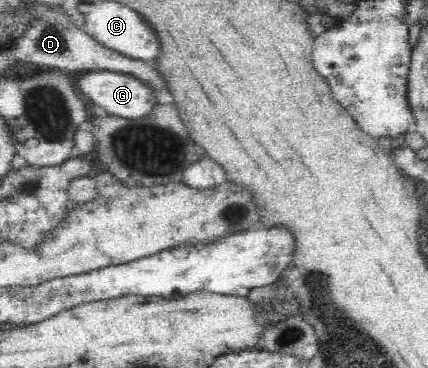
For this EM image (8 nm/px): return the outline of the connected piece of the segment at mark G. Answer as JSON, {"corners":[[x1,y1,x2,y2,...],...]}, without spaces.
{"corners":[[87,71,77,76,75,80,79,80,74,82,79,95,87,102,105,109,111,116,143,118,143,116,149,116,149,112,153,112,155,104,158,103,151,85,133,75,117,71]]}

